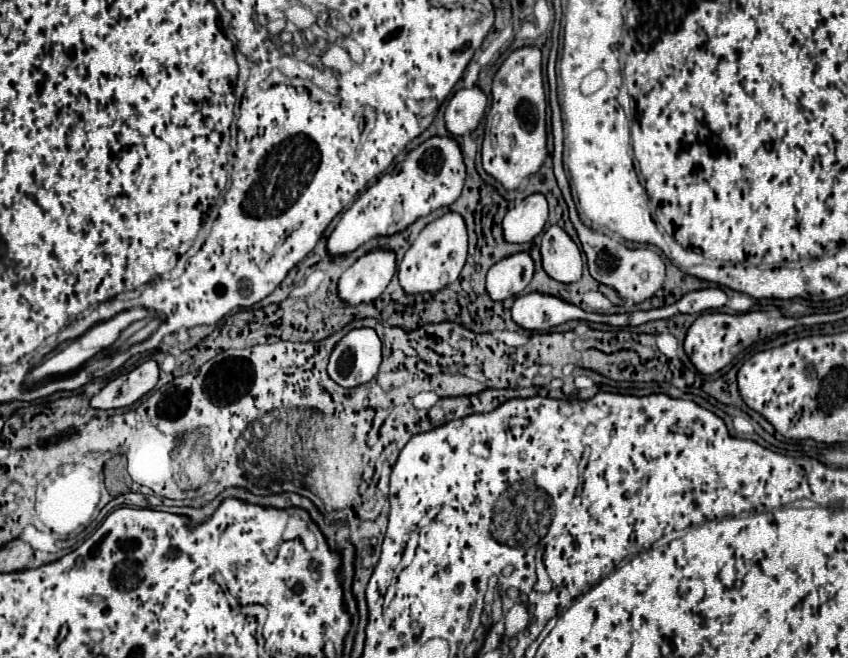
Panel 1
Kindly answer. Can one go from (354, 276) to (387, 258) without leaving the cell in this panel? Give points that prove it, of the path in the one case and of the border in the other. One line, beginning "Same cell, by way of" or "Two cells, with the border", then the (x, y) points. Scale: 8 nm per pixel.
Same cell, by way of (370, 263)

